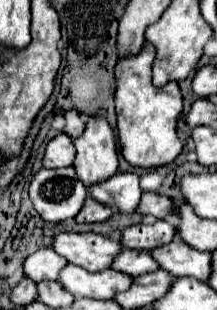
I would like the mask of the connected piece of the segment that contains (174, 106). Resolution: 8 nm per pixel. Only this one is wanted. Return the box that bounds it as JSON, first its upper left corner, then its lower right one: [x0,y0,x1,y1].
[116,47,184,167]

